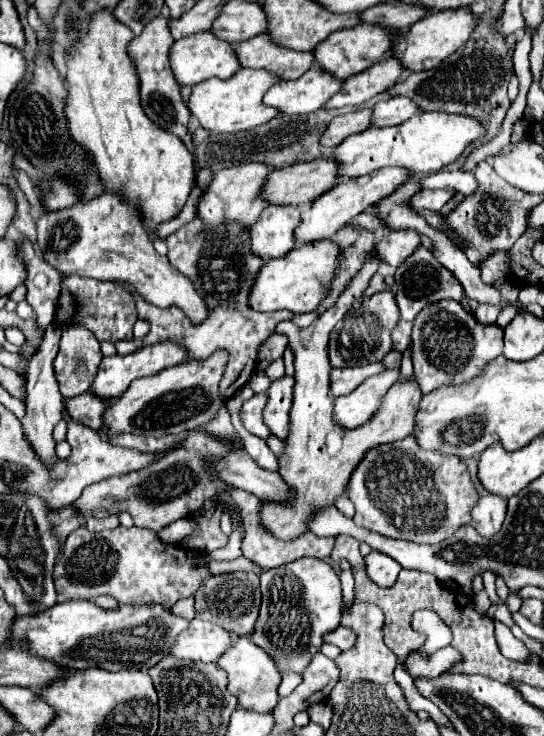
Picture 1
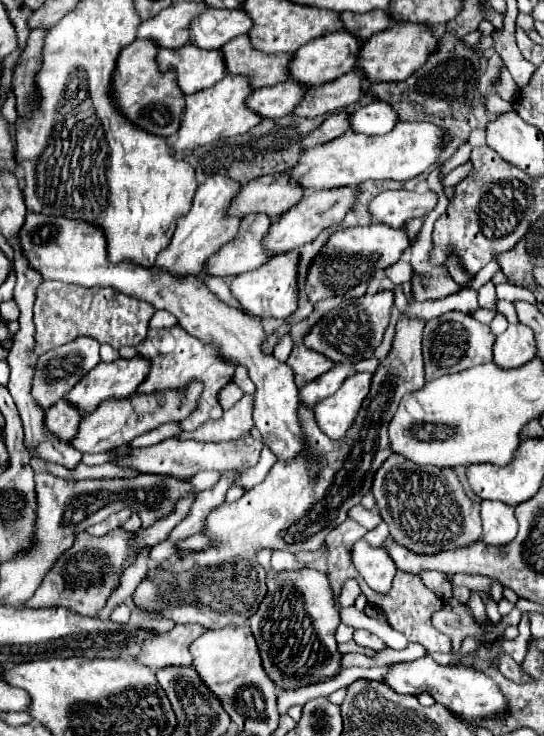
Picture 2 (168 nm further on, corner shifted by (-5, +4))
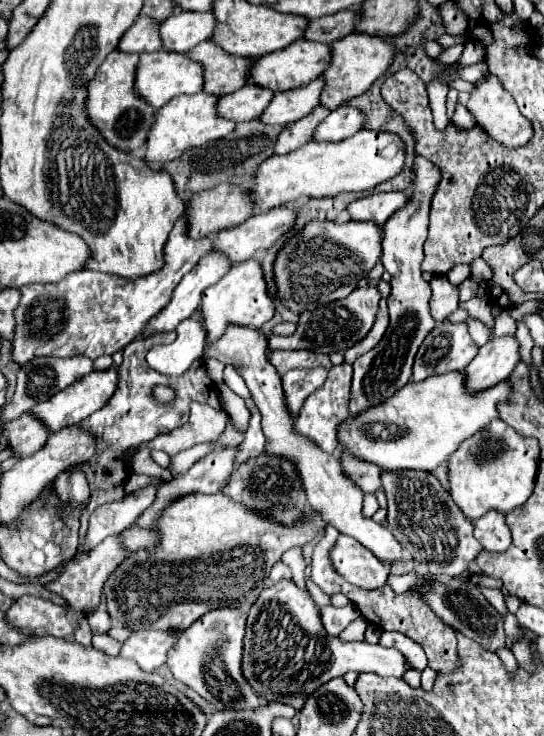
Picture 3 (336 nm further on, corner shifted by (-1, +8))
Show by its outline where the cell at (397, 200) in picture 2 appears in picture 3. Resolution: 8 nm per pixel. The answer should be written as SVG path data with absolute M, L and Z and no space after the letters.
M383 192L383 194L371 194L353 200L347 206L347 212L351 220L371 220L383 226L385 220L389 220L389 216L399 208L403 208L407 202L409 202L409 194L405 192Z

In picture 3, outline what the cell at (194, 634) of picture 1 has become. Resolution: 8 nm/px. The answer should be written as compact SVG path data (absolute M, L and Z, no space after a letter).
M157 630L133 632L123 642L119 656L135 660L137 666L145 672L153 672L167 662L167 650L175 644L175 640L177 640L175 634L165 634Z

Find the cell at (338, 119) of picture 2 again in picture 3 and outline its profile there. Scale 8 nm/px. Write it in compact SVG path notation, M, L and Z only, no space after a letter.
M315 108L313 112L309 112L309 116L285 126L281 130L281 134L277 136L277 144L275 144L275 154L287 154L287 152L293 152L297 148L301 148L303 144L307 144L313 136L313 130L315 126L325 120L329 116L329 110L327 108Z

